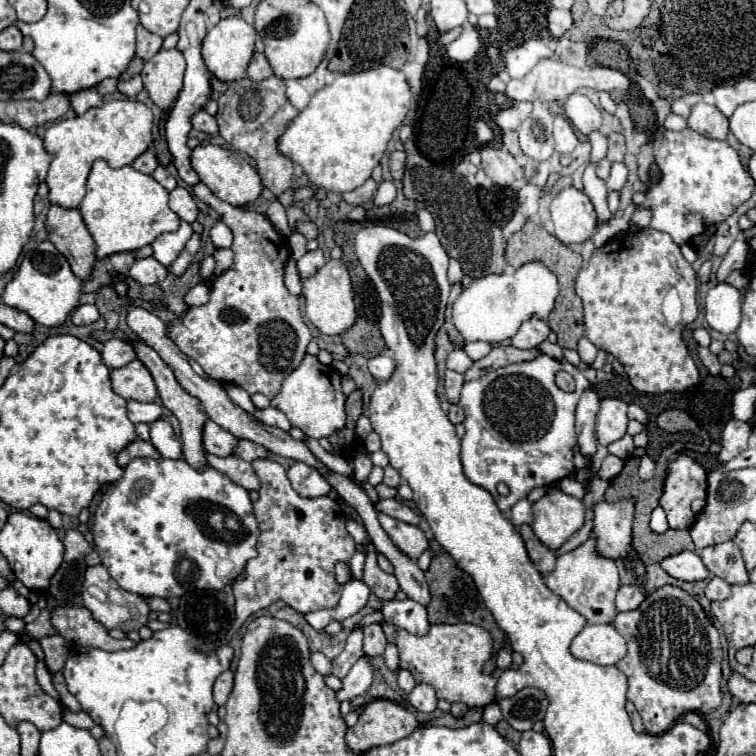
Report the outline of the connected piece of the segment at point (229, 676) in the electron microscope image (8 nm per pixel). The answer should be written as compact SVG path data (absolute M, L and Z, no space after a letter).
M224 671L214 683L214 703L216 705L224 705L228 695L232 693L232 687L234 687L234 673L232 671Z

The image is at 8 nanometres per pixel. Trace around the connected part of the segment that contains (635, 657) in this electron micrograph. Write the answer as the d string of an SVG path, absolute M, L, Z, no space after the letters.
M664 585L638 609L618 613L614 627L628 641L628 653L616 667L628 677L628 699L636 705L648 733L668 731L688 711L704 715L720 707L720 635L692 595Z

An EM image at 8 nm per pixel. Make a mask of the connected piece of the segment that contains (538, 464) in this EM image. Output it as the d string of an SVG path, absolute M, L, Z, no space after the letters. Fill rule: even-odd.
M538 355L532 361L522 361L522 363L512 363L506 367L500 367L496 371L486 373L480 379L474 381L466 381L462 387L462 395L460 395L460 405L466 413L464 419L464 427L466 433L462 437L462 451L460 451L460 459L464 465L464 473L466 477L474 483L484 487L486 491L492 493L496 505L502 511L510 511L510 507L524 499L526 493L532 487L540 487L540 485L552 485L564 477L570 477L574 471L574 463L572 463L572 449L576 445L576 431L574 431L574 409L576 403L580 399L580 395L590 389L590 381L578 371L578 367L570 365L568 361L556 361L548 355ZM558 371L568 371L574 381L576 381L576 391L574 393L566 393L562 389L556 387L554 383L554 375ZM480 463L488 463L486 473L478 471ZM504 481L510 487L510 495L502 497L496 493L496 485Z

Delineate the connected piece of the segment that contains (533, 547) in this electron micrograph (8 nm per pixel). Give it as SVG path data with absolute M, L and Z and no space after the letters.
M522 525L522 527L520 527L520 535L522 535L524 543L526 543L528 555L530 555L532 563L536 565L536 569L538 569L542 575L548 575L548 573L554 569L554 563L556 563L554 551L550 551L546 545L540 543L540 539L534 535L534 531L532 531L530 525Z

